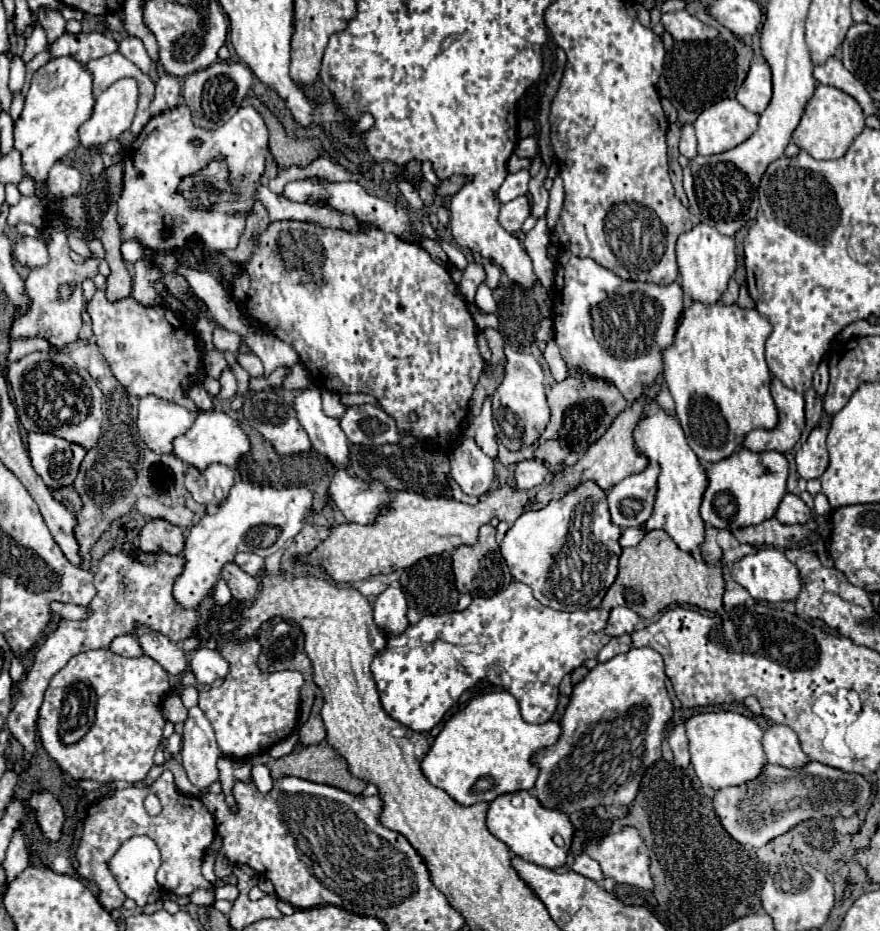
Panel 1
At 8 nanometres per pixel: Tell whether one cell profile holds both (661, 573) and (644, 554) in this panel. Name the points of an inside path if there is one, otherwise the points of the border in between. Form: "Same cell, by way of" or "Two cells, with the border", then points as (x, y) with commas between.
Same cell, by way of (656, 562)

